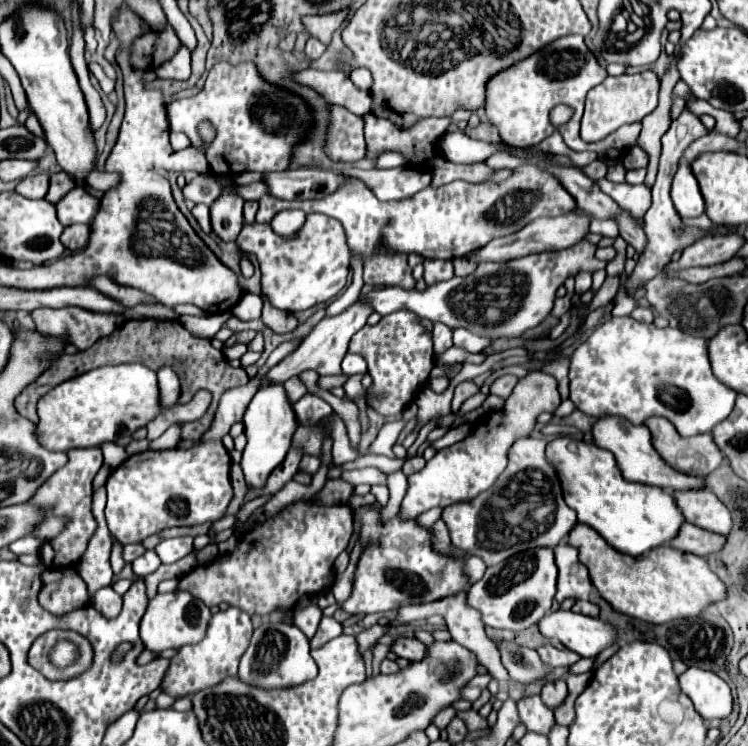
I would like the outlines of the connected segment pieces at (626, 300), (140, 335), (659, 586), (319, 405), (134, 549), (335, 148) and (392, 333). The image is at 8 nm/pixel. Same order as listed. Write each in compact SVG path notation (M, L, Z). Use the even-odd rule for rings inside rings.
M621 288L619 292L617 292L617 296L615 296L615 300L617 300L617 304L615 304L615 308L613 308L613 316L629 316L631 314L631 310L637 306L635 304L635 300Z
M147 318L147 320L129 320L125 322L121 328L117 328L109 338L99 338L91 348L87 348L85 352L79 352L75 356L63 354L61 358L57 358L53 362L53 366L43 372L33 384L29 384L17 398L15 398L15 408L21 416L29 418L33 424L39 420L37 418L37 400L41 396L45 396L49 390L53 390L57 384L85 374L93 368L101 368L107 364L145 364L151 370L159 370L161 366L169 366L181 380L181 396L179 396L179 404L185 404L193 398L193 394L199 388L205 388L213 394L213 402L209 406L209 410L205 412L205 416L199 418L197 422L181 422L181 440L199 440L203 436L203 432L209 428L209 424L213 422L213 412L217 410L217 400L221 398L223 392L227 392L229 388L241 386L249 382L249 376L243 368L233 368L225 356L221 354L221 350L215 350L211 346L211 342L207 338L197 338L191 332L187 332L183 328L183 324L179 320L155 320L155 318Z
M575 524L567 544L577 548L579 560L587 566L591 584L621 614L651 624L665 624L677 618L699 616L707 604L725 598L725 584L709 570L703 558L673 550L671 546L653 548L637 558L613 550L591 526Z
M305 394L297 404L293 404L293 412L299 426L311 426L311 424L317 424L321 418L329 416L333 408L325 400Z
M127 544L123 548L123 558L125 562L133 562L135 558L139 558L141 554L145 554L145 546L143 544Z
M329 106L325 154L333 162L357 162L365 156L363 118L343 106Z
M399 310L381 318L375 326L363 326L349 344L349 352L361 354L369 366L373 386L369 388L369 404L383 416L401 414L401 410L427 384L431 368L435 366L435 352L431 342L433 322L413 316L409 310Z

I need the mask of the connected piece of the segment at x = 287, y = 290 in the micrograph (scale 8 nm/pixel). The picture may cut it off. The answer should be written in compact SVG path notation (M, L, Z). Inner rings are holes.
M309 214L303 228L293 236L279 236L269 224L245 224L235 242L241 252L257 258L261 268L261 290L269 304L279 310L307 310L315 304L329 302L345 288L351 250L343 226L329 216Z

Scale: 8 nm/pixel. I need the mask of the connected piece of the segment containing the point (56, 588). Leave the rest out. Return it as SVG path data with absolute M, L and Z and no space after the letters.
M69 566L63 568L63 578L45 584L39 592L39 604L53 614L65 614L77 608L83 608L87 604L87 586L81 580L81 576Z

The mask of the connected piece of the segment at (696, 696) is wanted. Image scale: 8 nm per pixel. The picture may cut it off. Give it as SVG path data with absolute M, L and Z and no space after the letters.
M691 666L679 676L679 686L705 720L729 716L731 688L717 674Z

